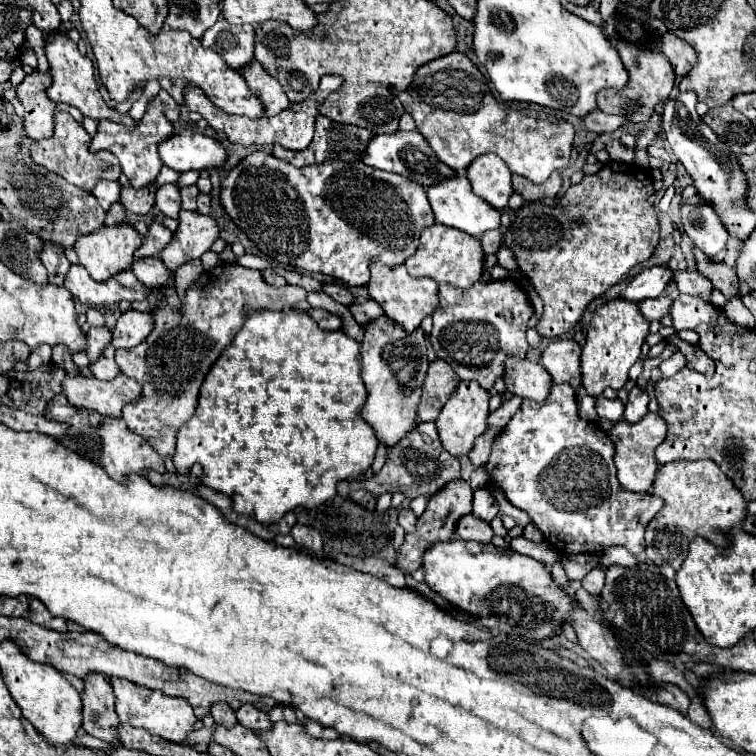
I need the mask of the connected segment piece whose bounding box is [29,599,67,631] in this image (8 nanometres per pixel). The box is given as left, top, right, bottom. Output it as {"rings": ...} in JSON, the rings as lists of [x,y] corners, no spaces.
{"rings":[[[31,599],[31,607],[29,607],[29,619],[37,625],[43,625],[47,629],[55,629],[55,631],[67,631],[67,621],[65,619],[57,619],[53,615],[49,615],[47,607],[41,607],[39,599]]]}

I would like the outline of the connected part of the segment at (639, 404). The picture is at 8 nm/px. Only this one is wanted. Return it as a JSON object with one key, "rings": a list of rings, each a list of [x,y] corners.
{"rings":[[[633,387],[629,391],[629,401],[625,405],[625,421],[629,423],[641,421],[647,415],[647,401],[649,401],[649,395],[639,387]]]}

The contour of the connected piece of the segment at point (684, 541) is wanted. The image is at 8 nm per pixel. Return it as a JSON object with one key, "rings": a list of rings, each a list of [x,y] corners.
{"rings":[[[711,459],[673,461],[661,465],[651,493],[665,501],[663,509],[653,517],[645,533],[645,553],[659,567],[671,565],[673,569],[679,569],[689,551],[689,543],[699,535],[713,539],[713,545],[725,547],[725,533],[739,527],[741,519],[747,515],[747,501]]]}

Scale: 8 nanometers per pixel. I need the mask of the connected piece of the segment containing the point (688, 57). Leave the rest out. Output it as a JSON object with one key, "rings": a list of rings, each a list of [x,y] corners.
{"rings":[[[665,33],[661,37],[661,43],[663,43],[663,47],[661,47],[663,55],[669,59],[675,73],[679,77],[683,77],[693,67],[695,59],[697,59],[693,47],[689,43],[685,43],[683,39],[679,39],[677,35],[673,35],[673,33]]]}

